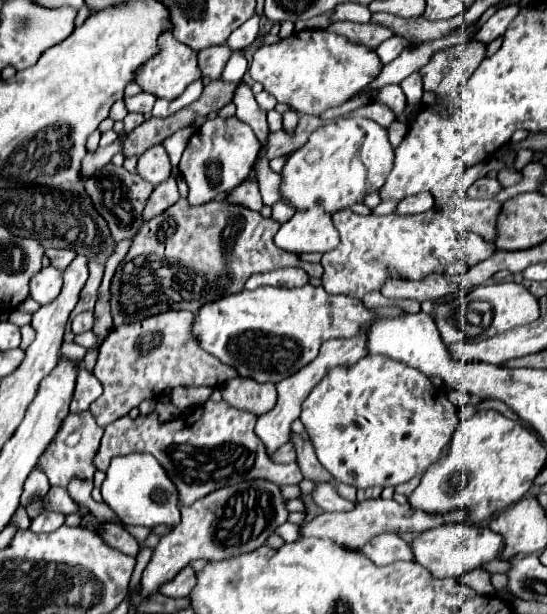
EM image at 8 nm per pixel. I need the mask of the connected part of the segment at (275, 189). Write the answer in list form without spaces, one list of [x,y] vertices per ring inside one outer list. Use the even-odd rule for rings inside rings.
[[[262,159],[254,169],[258,171],[258,185],[260,185],[260,193],[262,193],[264,205],[274,205],[276,199],[280,199],[282,175],[274,173],[268,167],[268,159]]]

